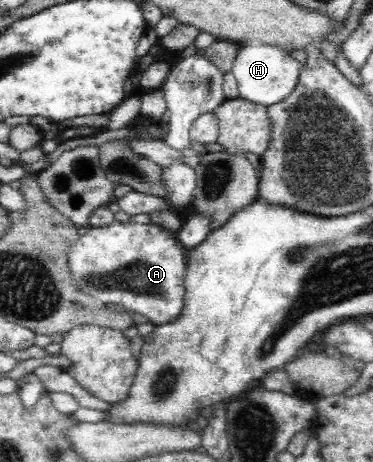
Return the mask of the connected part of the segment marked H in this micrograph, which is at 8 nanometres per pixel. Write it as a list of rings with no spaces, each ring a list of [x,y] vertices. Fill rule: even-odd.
[[[268,43],[240,46],[231,72],[237,82],[239,97],[256,105],[270,106],[282,102],[296,88],[301,64],[290,52]]]

